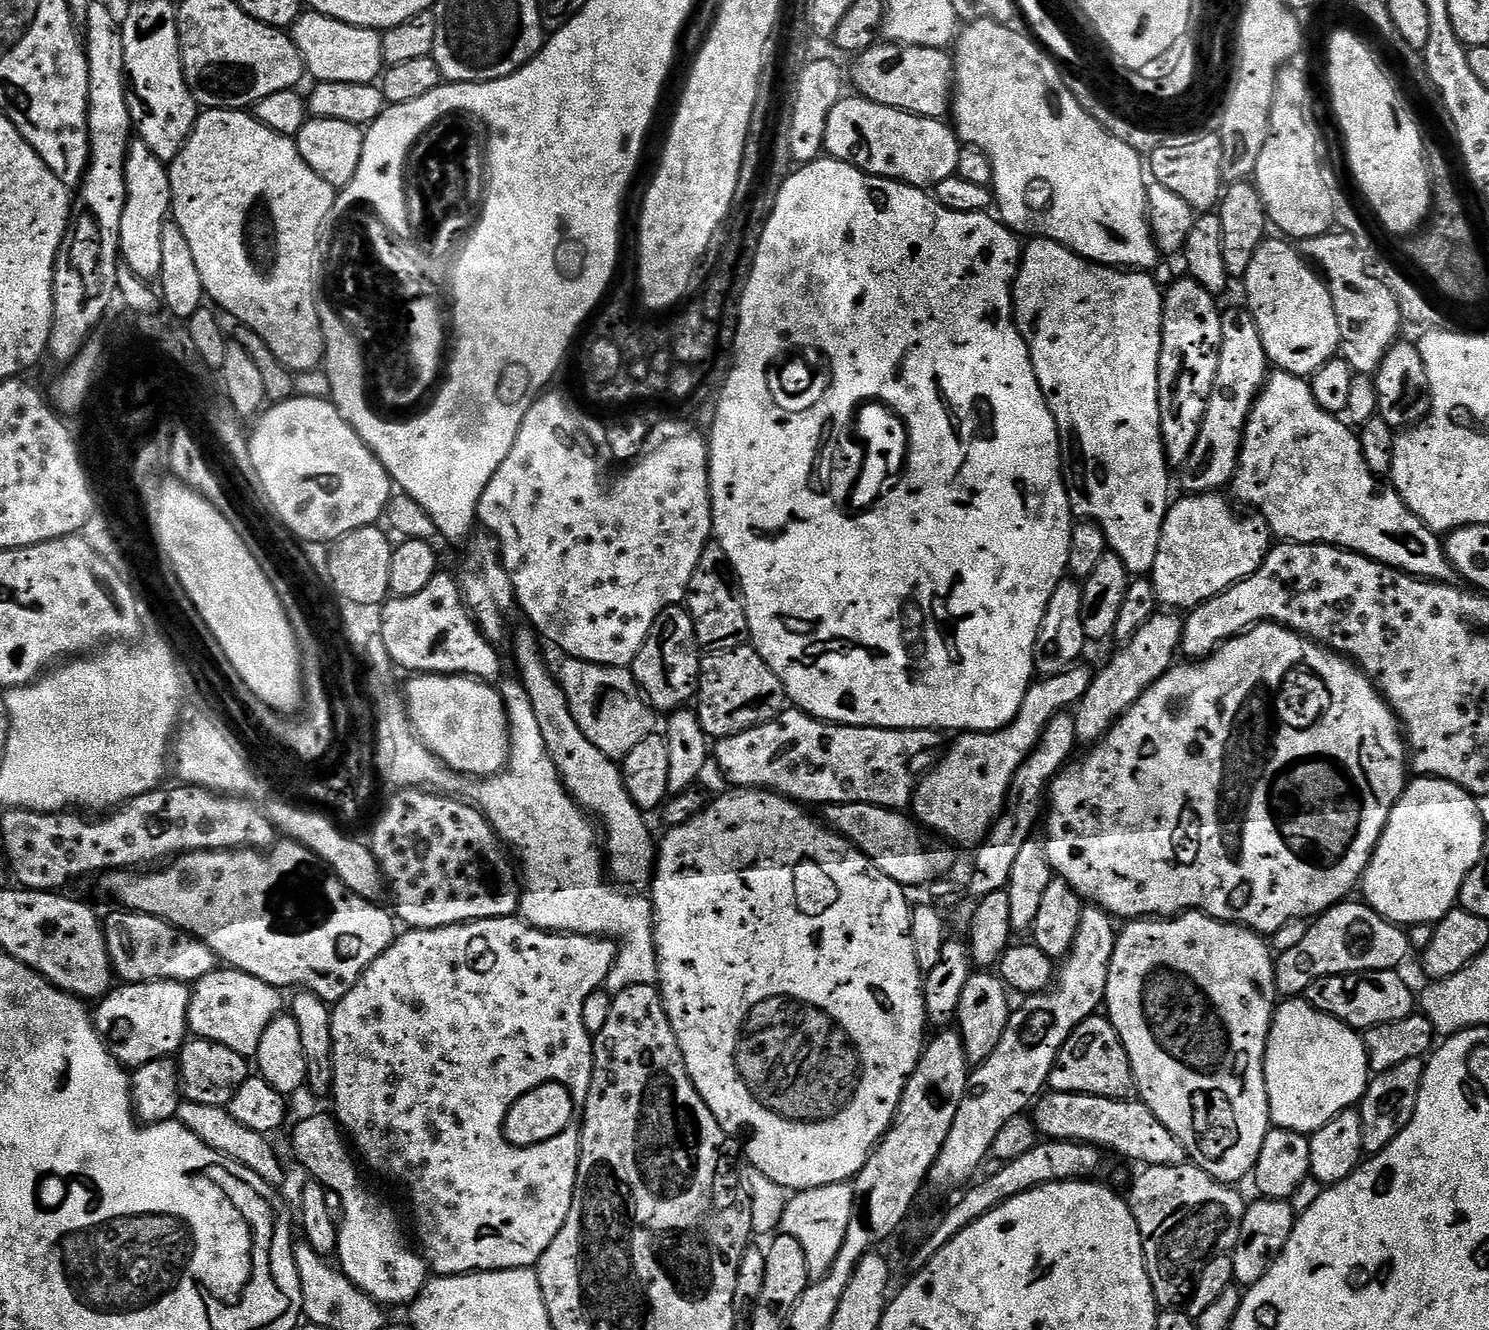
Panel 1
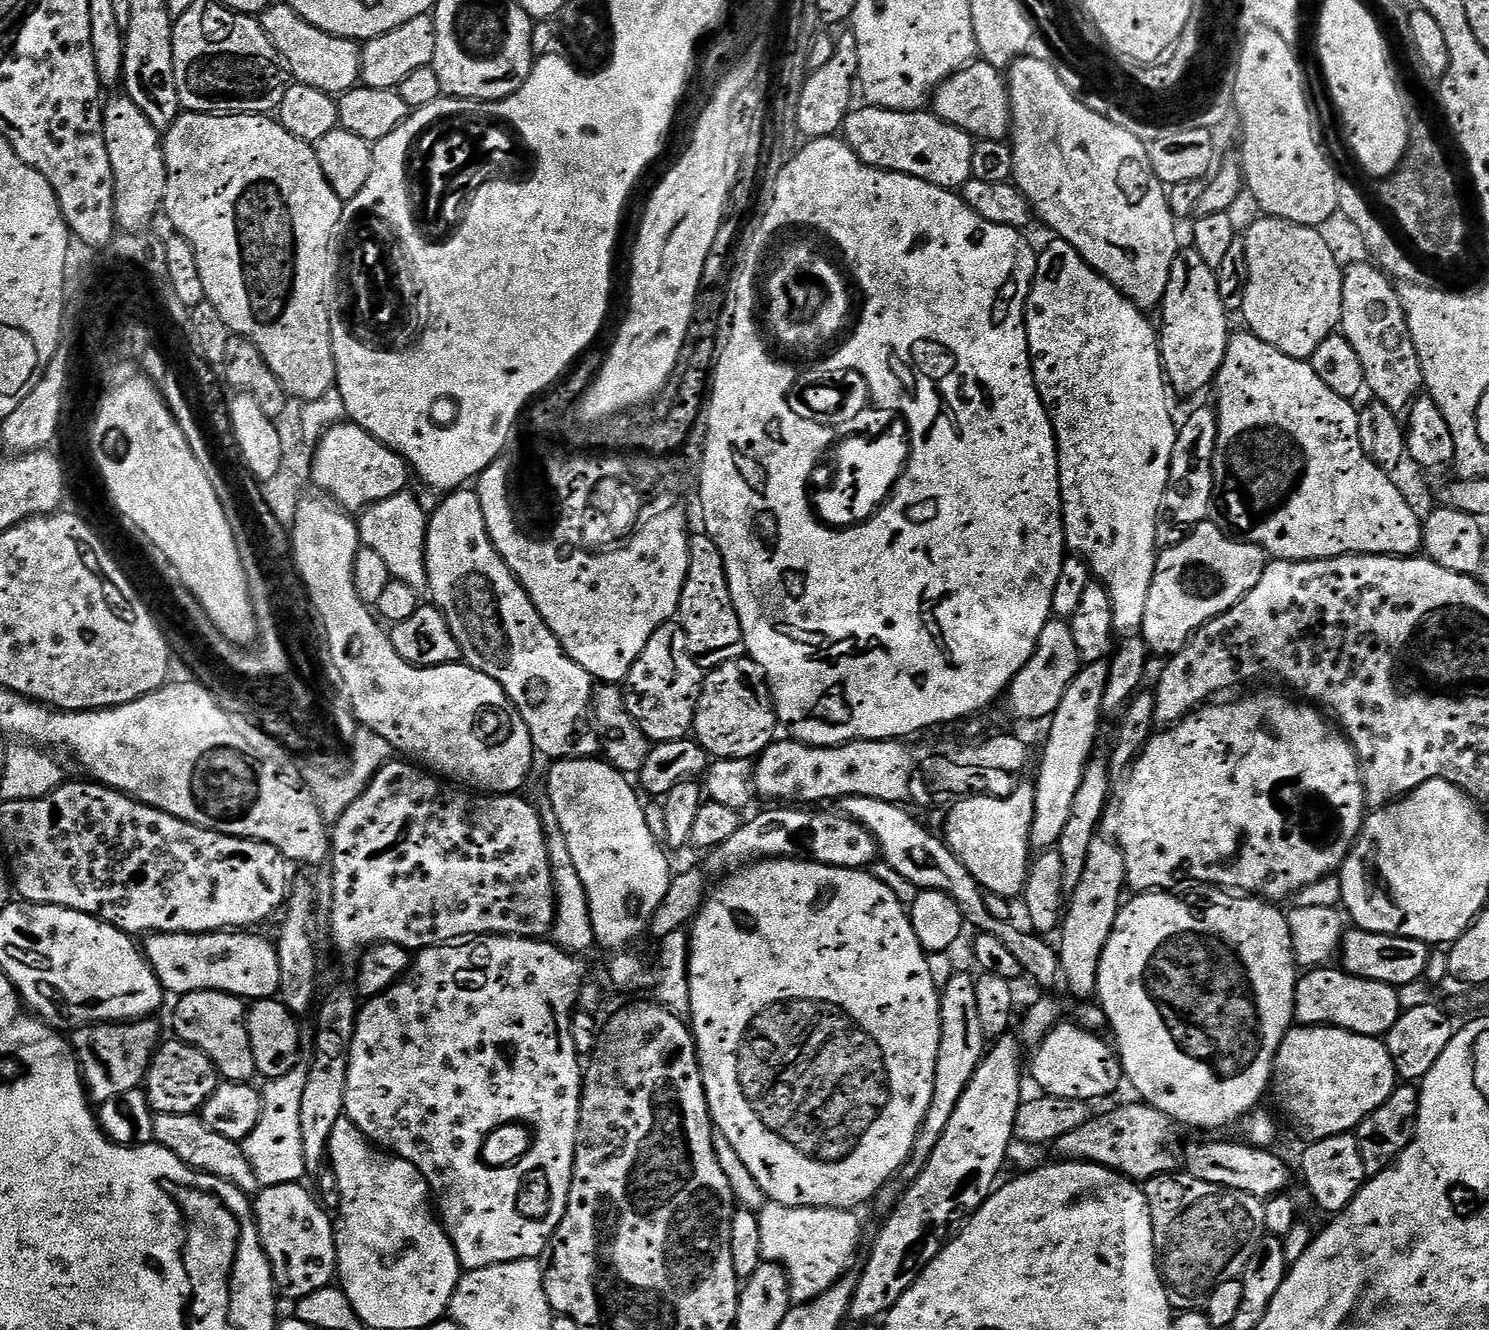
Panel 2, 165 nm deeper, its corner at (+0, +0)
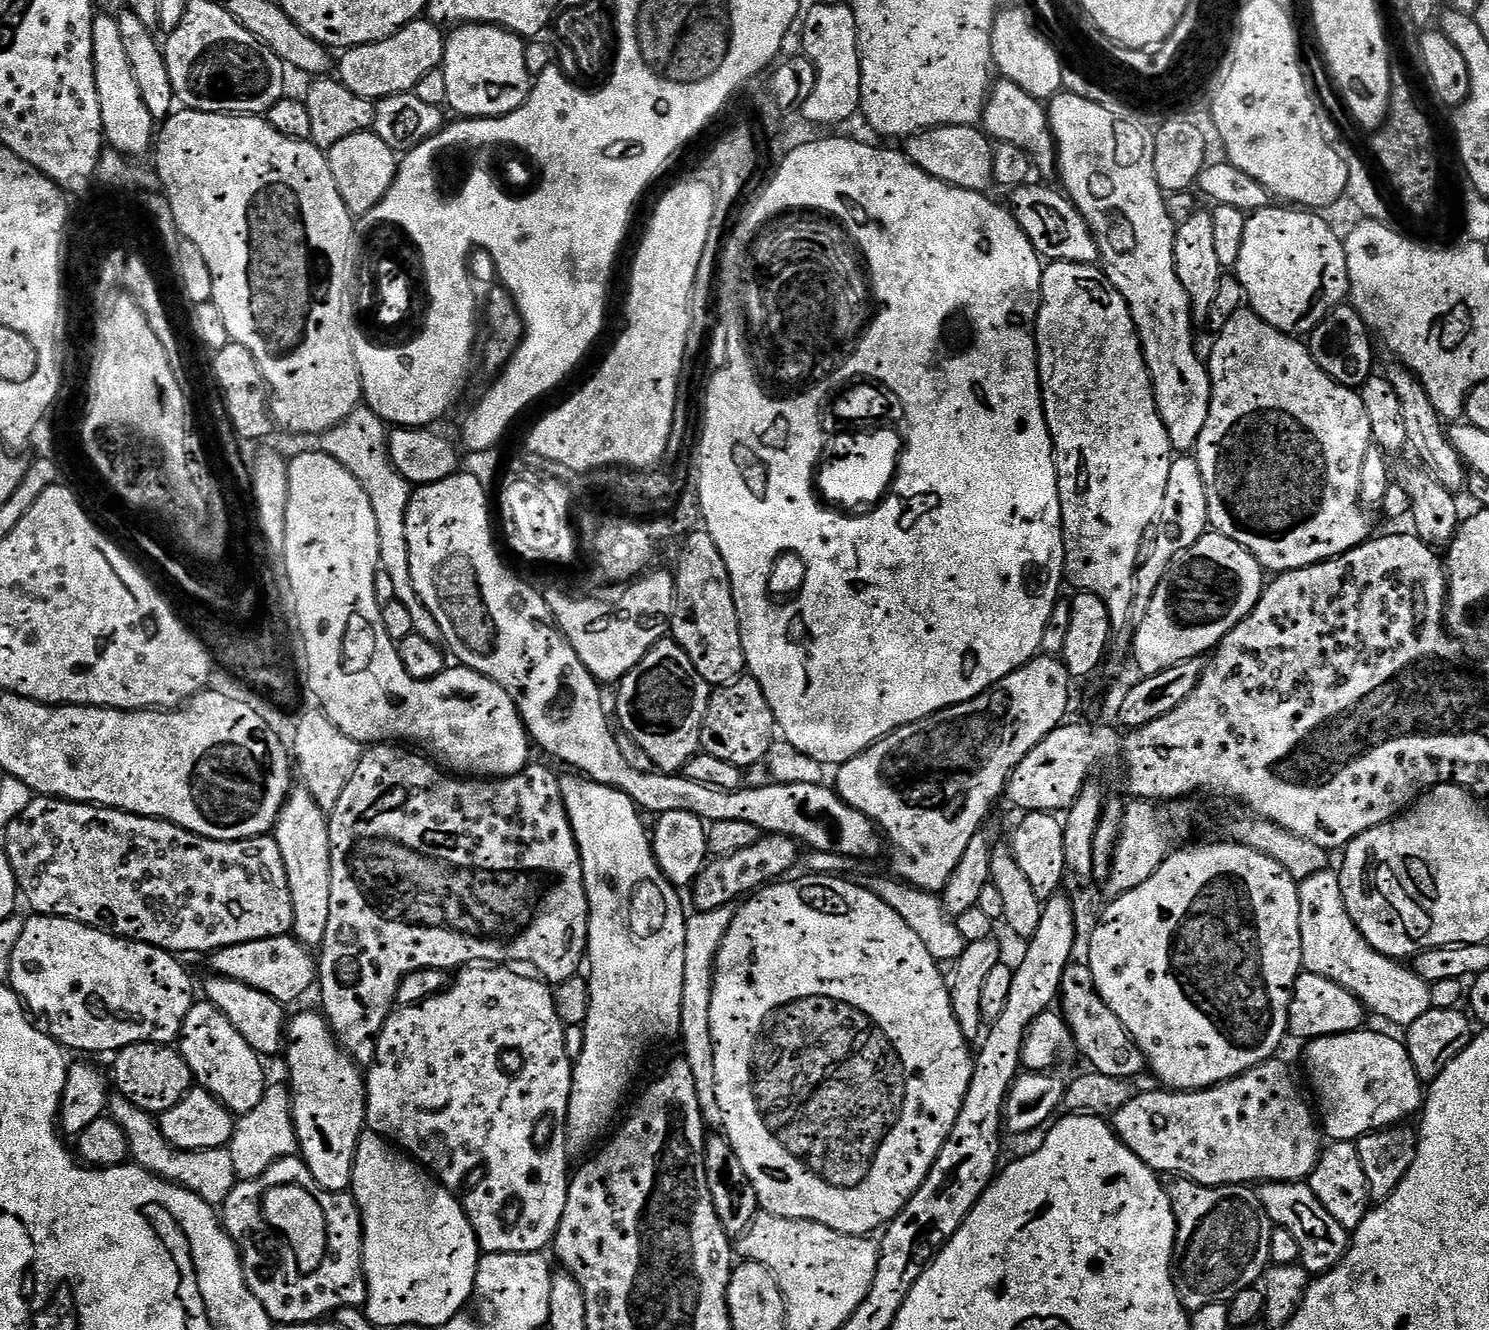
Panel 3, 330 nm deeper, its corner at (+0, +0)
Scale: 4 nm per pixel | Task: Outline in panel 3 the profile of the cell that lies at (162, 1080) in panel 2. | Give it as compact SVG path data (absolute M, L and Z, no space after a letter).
M150 1043L131 1044L115 1053L114 1060L116 1065L112 1068L111 1079L115 1091L147 1112L159 1114L178 1106L178 1102L182 1102L184 1095L194 1087L190 1066L175 1047Z

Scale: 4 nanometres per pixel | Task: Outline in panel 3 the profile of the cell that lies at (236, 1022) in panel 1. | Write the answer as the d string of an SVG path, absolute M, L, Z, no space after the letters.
M210 1002L203 1003L193 1003L190 1014L186 1014L178 1050L190 1066L193 1081L221 1100L237 1117L244 1117L262 1101L265 1089L270 1084L270 1080L264 1077L265 1061L260 1053L253 1050L250 1042L246 1042L246 1038L234 1030L222 1012Z

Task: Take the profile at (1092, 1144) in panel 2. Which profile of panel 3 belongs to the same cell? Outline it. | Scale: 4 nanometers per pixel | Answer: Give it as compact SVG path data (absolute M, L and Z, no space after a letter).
M1280 1058L1266 1060L1256 1068L1251 1068L1249 1072L1244 1072L1236 1076L1233 1080L1226 1081L1225 1084L1218 1084L1214 1088L1201 1088L1198 1092L1178 1092L1175 1090L1159 1090L1160 1092L1140 1092L1137 1091L1130 1098L1122 1110L1118 1110L1112 1117L1110 1123L1116 1131L1116 1137L1125 1144L1146 1166L1150 1166L1157 1174L1169 1172L1169 1177L1193 1180L1202 1186L1211 1188L1221 1188L1227 1184L1242 1184L1245 1186L1259 1186L1270 1182L1304 1182L1309 1174L1314 1170L1314 1166L1320 1158L1322 1151L1322 1128L1314 1115L1314 1108L1304 1101L1304 1096L1300 1093L1300 1084L1292 1077L1292 1072L1280 1061Z

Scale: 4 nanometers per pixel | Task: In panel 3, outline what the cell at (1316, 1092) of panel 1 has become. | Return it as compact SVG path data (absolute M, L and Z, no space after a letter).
M1368 1031L1319 1036L1316 1040L1307 1041L1304 1068L1320 1099L1318 1112L1322 1117L1322 1132L1329 1141L1355 1142L1377 1128L1399 1125L1407 1121L1404 1120L1407 1116L1415 1112L1417 1115L1426 1099L1425 1089L1410 1062L1405 1041L1395 1040L1384 1032Z

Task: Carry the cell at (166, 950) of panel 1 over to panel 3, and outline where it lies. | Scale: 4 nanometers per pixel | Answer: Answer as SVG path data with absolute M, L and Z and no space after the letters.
M291 934L219 948L207 960L215 975L249 984L254 990L270 994L270 998L285 1006L291 1006L295 1000L302 999L311 988L313 991L318 980L317 957Z

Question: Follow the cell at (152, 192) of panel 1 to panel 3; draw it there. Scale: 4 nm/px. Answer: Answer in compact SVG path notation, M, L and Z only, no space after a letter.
M97 15L92 22L94 38L94 82L98 86L98 102L102 106L102 126L105 141L111 147L128 158L140 156L154 144L154 121L146 102L142 102L142 90L134 78L130 58L126 58L126 49L122 43L122 34L118 30L116 16Z

